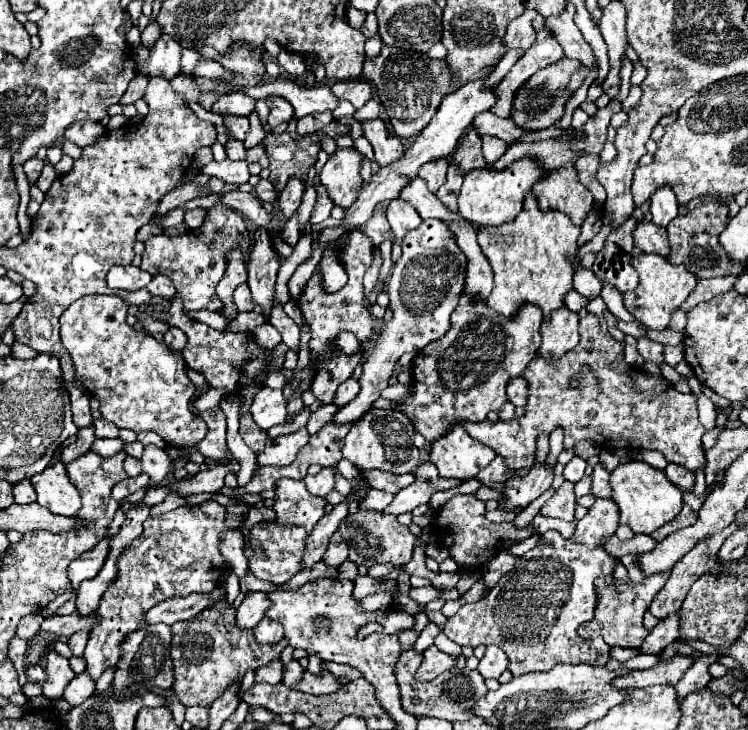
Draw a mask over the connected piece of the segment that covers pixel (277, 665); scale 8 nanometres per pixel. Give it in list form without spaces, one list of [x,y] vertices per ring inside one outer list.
[[[275,660],[273,664],[267,664],[255,672],[255,682],[265,684],[277,684],[281,682],[281,660]]]

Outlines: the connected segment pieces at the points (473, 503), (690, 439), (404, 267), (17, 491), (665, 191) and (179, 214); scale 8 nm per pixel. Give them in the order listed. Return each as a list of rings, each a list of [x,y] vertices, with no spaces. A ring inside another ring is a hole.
[[[457,494],[447,500],[435,516],[435,534],[437,540],[449,550],[449,556],[459,564],[461,570],[481,570],[485,568],[493,556],[497,556],[497,548],[507,542],[521,542],[533,534],[533,524],[527,528],[517,528],[513,522],[495,524],[485,518],[485,502],[477,498],[477,494]]]
[[[589,314],[587,318],[581,320],[579,328],[581,328],[581,340],[579,340],[577,348],[569,350],[563,358],[559,358],[559,360],[555,360],[555,362],[545,362],[541,356],[537,356],[537,358],[529,364],[529,368],[523,372],[523,378],[529,382],[529,402],[527,402],[527,414],[525,414],[523,418],[513,418],[511,422],[503,422],[503,420],[489,422],[489,420],[483,420],[481,424],[453,424],[453,428],[455,428],[455,426],[463,426],[475,440],[479,440],[481,444],[493,448],[497,454],[505,456],[505,458],[507,458],[507,466],[509,466],[511,470],[529,468],[529,464],[533,464],[533,460],[535,460],[535,448],[537,448],[535,442],[537,442],[537,436],[539,436],[541,432],[551,432],[555,426],[561,426],[561,428],[565,430],[565,448],[571,448],[571,446],[577,444],[579,440],[591,440],[591,442],[599,444],[601,448],[613,448],[613,450],[619,450],[619,448],[625,448],[625,450],[647,448],[647,450],[659,450],[659,452],[665,456],[667,462],[681,464],[681,466],[689,468],[691,472],[703,468],[703,466],[705,466],[705,450],[703,450],[701,438],[703,438],[703,434],[707,432],[707,428],[705,428],[705,426],[699,422],[699,418],[697,418],[697,398],[695,398],[695,394],[681,394],[681,392],[677,392],[677,390],[673,388],[671,382],[667,382],[667,380],[663,380],[663,378],[647,378],[643,372],[637,372],[637,370],[633,370],[629,364],[625,364],[625,360],[623,360],[623,344],[617,342],[615,338],[611,338],[611,334],[603,334],[603,332],[599,330],[599,320],[597,320],[597,316]],[[581,364],[589,364],[593,372],[591,372],[591,374],[581,374],[581,378],[577,378],[577,372],[581,370]],[[569,378],[577,378],[577,380],[579,380],[579,386],[577,386],[577,388],[571,388],[571,386],[569,386]]]
[[[429,218],[423,220],[419,228],[415,228],[403,238],[401,248],[403,254],[397,260],[385,284],[393,318],[391,322],[383,324],[383,332],[377,338],[375,350],[363,362],[359,394],[349,404],[337,410],[337,414],[331,420],[333,424],[349,424],[361,418],[371,408],[371,404],[381,396],[381,390],[387,388],[399,356],[403,356],[405,352],[419,352],[429,342],[445,336],[445,332],[449,330],[449,316],[459,304],[467,268],[467,256],[461,252],[461,248],[457,248],[453,232],[449,232],[445,220]]]
[[[21,480],[21,484],[13,486],[13,496],[17,504],[31,504],[35,502],[35,492],[31,480]]]
[[[669,186],[659,188],[651,196],[649,212],[653,214],[653,224],[657,224],[657,226],[667,226],[679,214],[677,198],[675,198],[675,194],[673,194],[673,190]]]
[[[175,208],[175,210],[167,212],[167,214],[159,220],[159,224],[161,224],[163,228],[169,228],[169,226],[179,226],[179,224],[183,222],[183,214],[185,214],[185,210],[183,210],[183,208]]]

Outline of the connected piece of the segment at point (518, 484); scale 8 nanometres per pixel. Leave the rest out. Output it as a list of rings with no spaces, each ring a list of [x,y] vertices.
[[[535,462],[525,476],[513,476],[513,480],[505,482],[505,504],[499,504],[499,508],[523,510],[529,502],[551,488],[554,475],[553,467],[546,468],[546,463],[539,465]]]

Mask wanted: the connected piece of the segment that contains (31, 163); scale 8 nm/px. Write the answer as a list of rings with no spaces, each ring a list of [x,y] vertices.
[[[37,156],[29,158],[29,160],[23,164],[23,170],[25,170],[25,174],[27,174],[27,178],[29,178],[31,184],[39,178],[39,174],[41,174],[41,170],[43,170],[43,164],[45,164],[45,162],[39,160]]]

